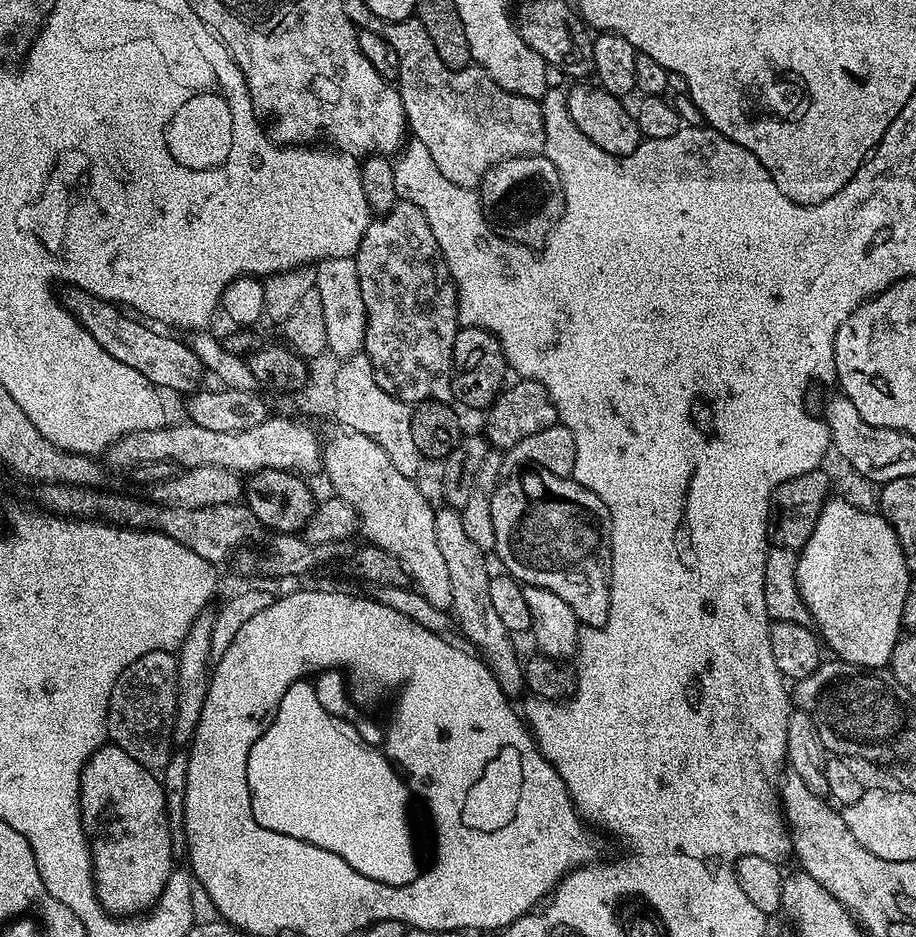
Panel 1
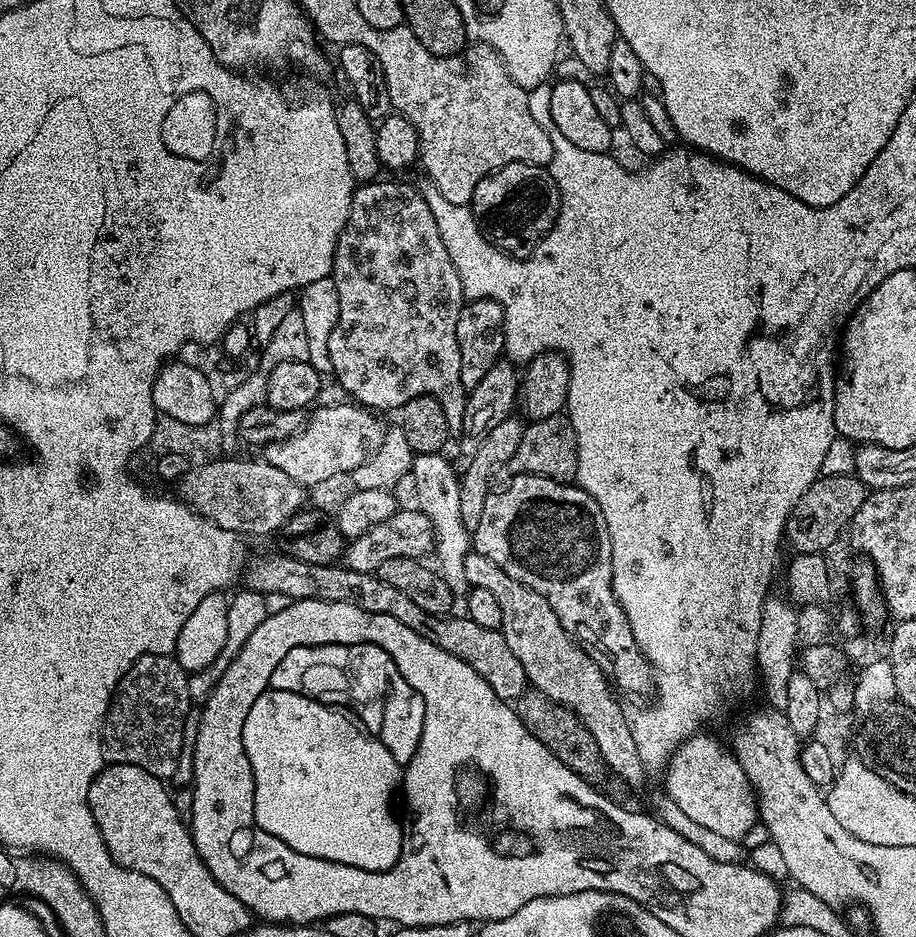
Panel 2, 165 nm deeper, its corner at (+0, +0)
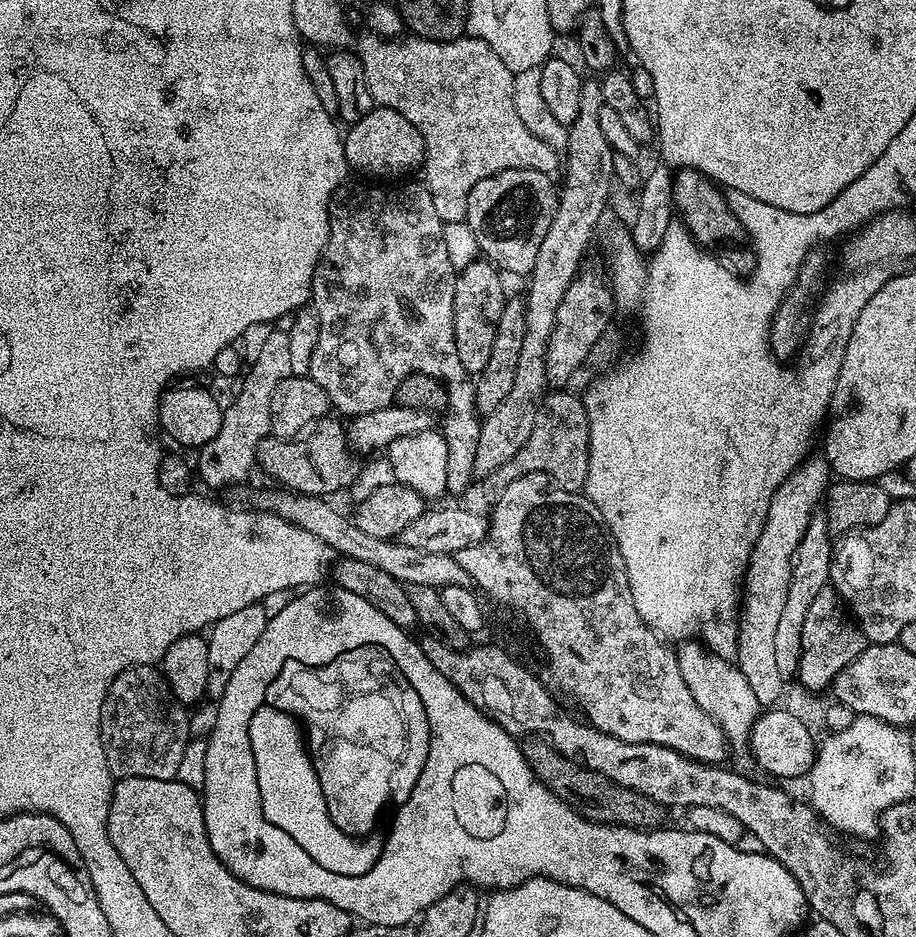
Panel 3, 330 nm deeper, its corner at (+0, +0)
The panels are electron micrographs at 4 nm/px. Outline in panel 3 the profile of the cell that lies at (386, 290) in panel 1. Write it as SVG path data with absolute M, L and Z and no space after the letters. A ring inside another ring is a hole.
M348 182L337 188L336 193L332 196L332 204L328 207L328 244L320 256L312 279L310 308L318 318L320 329L318 330L316 349L313 352L313 357L310 358L308 375L312 377L314 382L318 382L318 386L322 386L322 390L326 390L329 405L337 413L345 412L348 418L389 408L396 399L398 386L402 386L404 379L415 372L434 376L444 381L448 389L448 407L446 415L443 417L445 420L442 431L448 440L448 459L450 461L446 466L446 486L451 495L460 494L466 491L471 484L474 484L474 454L476 453L476 435L480 432L481 417L476 411L476 381L473 373L468 372L466 366L462 366L462 361L458 359L458 346L454 342L454 286L456 285L457 269L452 267L450 257L446 255L445 223L438 218L438 210L434 210L434 198L428 187L422 182L416 182L416 184L400 182L395 185L397 188L379 188L381 185L376 182L364 183L368 184Z

